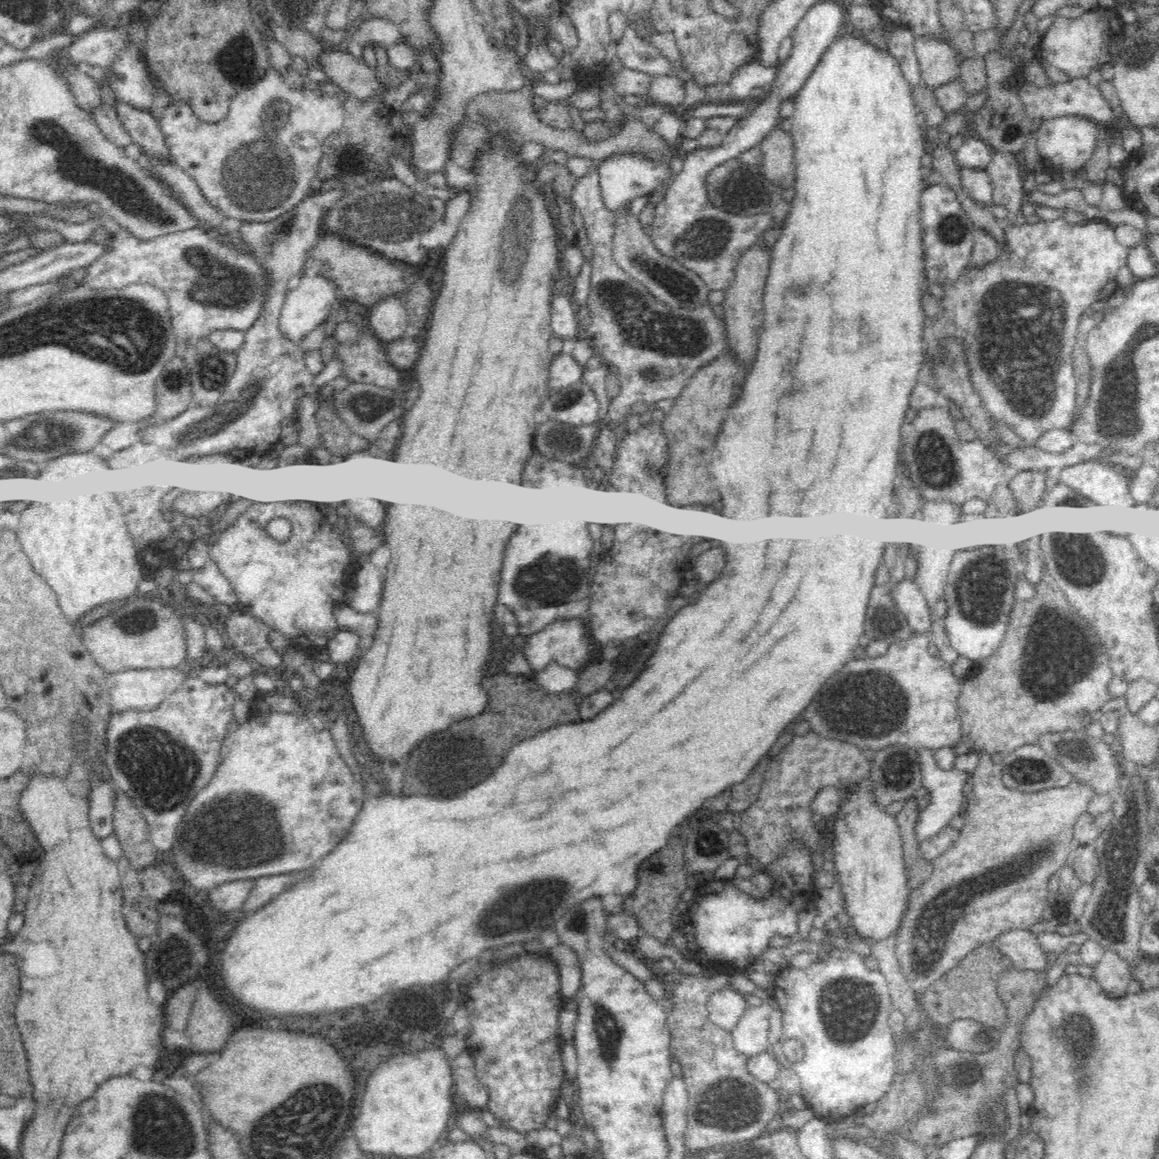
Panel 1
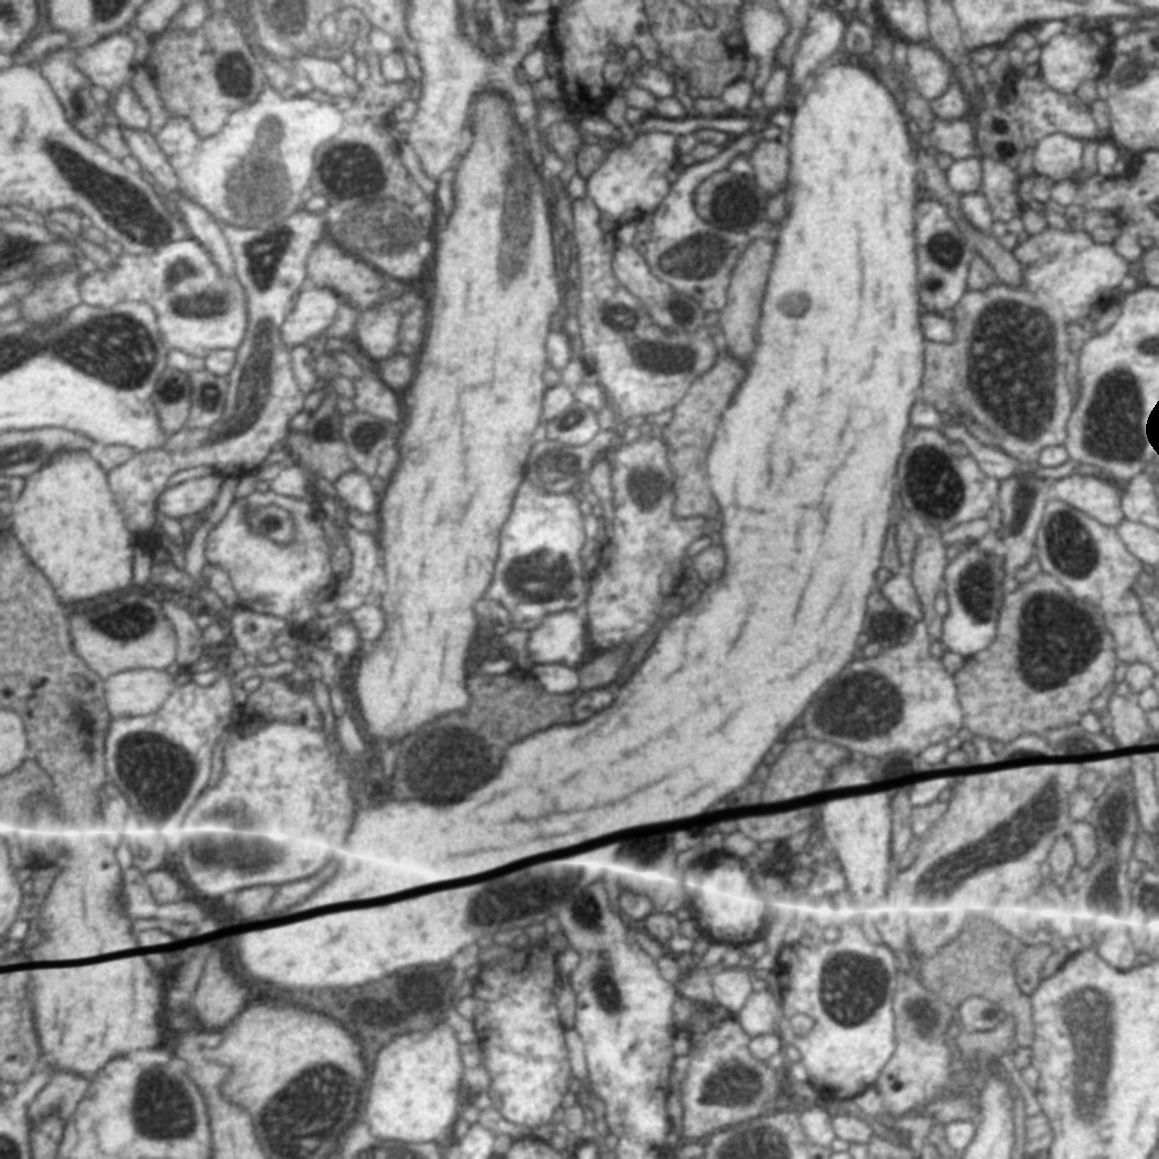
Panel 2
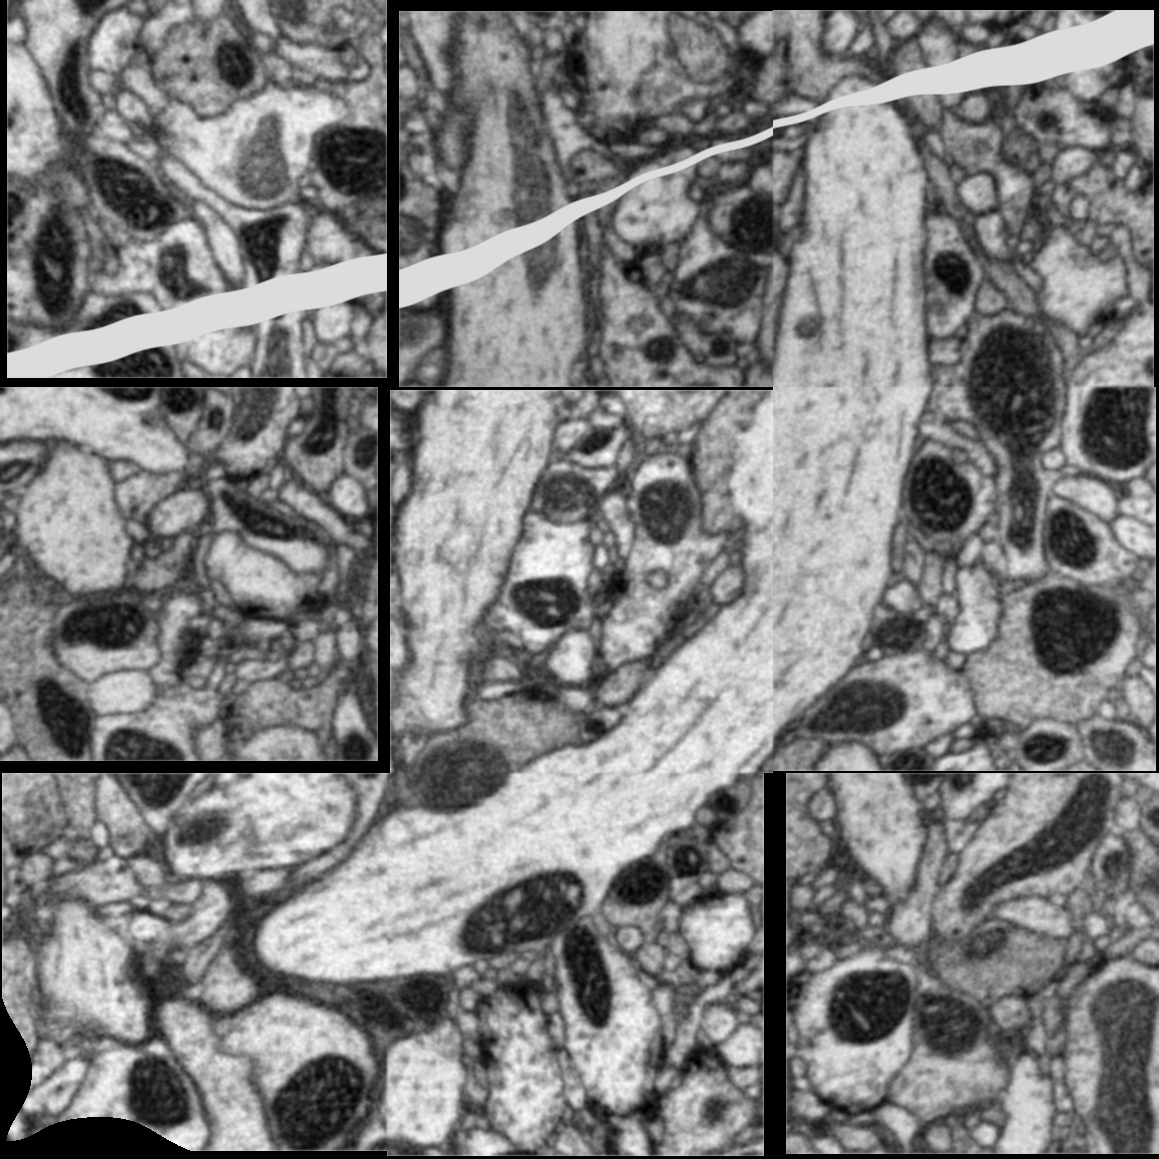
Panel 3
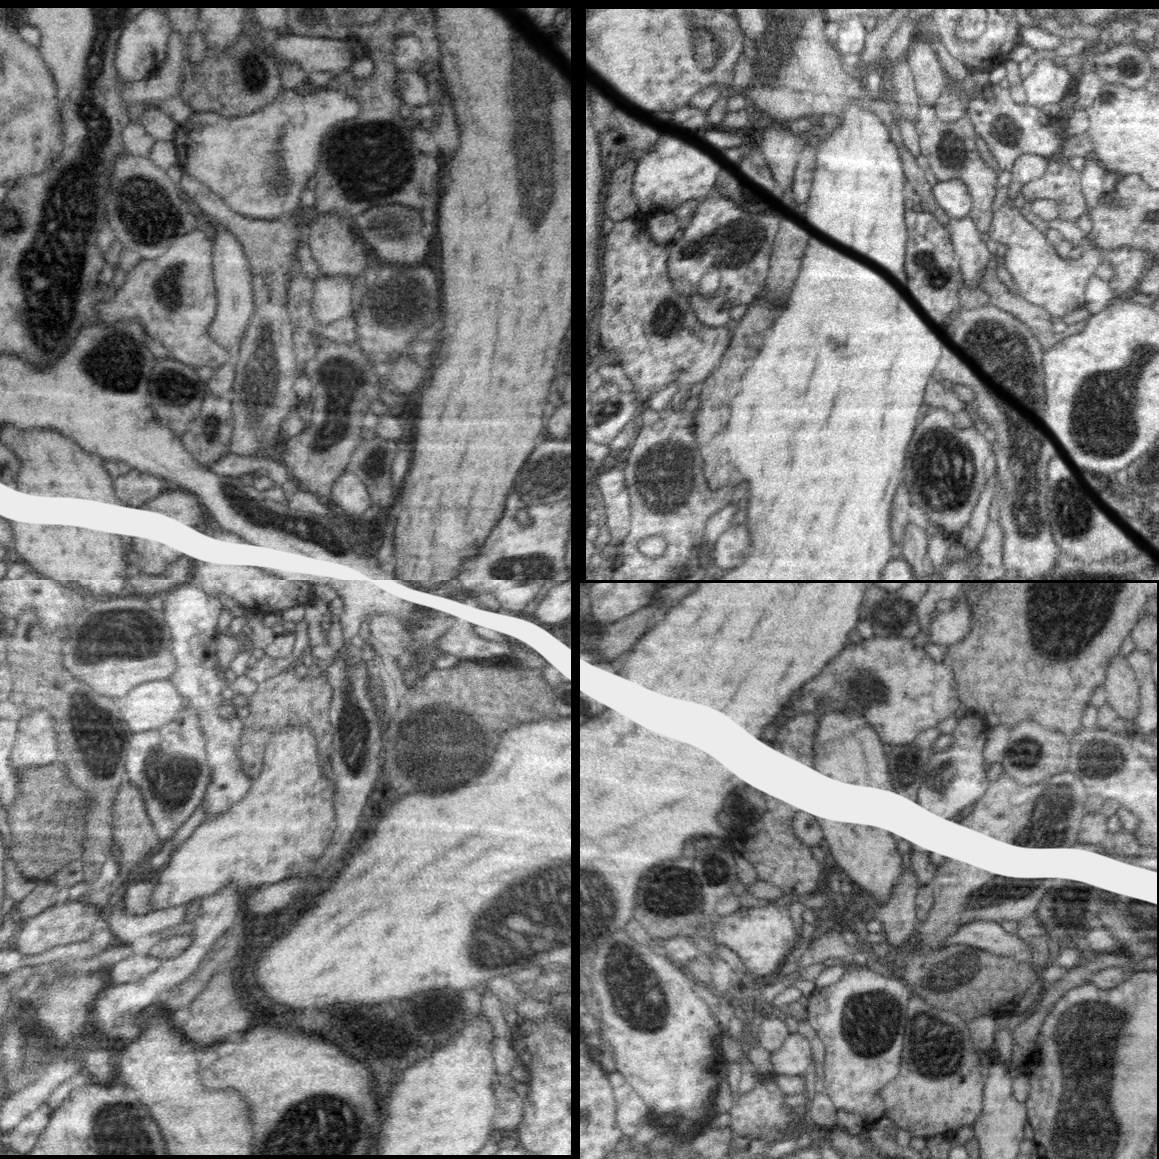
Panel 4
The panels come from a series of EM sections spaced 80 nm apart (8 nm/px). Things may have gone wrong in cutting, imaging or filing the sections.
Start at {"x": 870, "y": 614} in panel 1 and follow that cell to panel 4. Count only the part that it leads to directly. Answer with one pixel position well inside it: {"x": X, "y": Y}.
{"x": 889, "y": 614}

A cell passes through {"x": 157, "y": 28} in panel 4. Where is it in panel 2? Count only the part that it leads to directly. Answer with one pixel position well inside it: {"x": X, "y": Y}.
{"x": 110, "y": 63}

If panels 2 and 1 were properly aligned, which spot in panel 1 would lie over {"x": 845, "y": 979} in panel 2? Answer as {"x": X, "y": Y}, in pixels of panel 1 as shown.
{"x": 840, "y": 1006}

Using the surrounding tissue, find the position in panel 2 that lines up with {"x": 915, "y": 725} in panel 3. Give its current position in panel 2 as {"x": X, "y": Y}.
{"x": 906, "y": 732}

